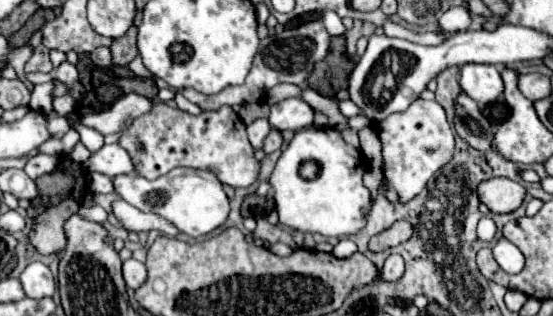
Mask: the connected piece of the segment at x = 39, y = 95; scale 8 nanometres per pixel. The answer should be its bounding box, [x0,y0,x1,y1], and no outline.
[29,82,54,114]

